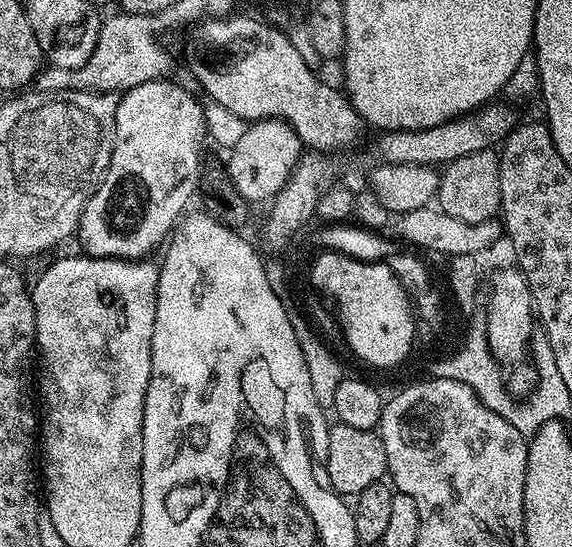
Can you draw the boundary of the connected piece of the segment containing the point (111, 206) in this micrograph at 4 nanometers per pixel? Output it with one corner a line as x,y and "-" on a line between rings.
158,79
137,85
122,92
120,99
123,100
115,107
115,144
111,147
111,160
107,163
107,172
99,188
97,183
79,215
77,240
90,258
139,261
150,256
147,254
172,234
173,228
188,210
187,202
197,195
201,174
199,139
208,138
205,107
185,88
171,82

